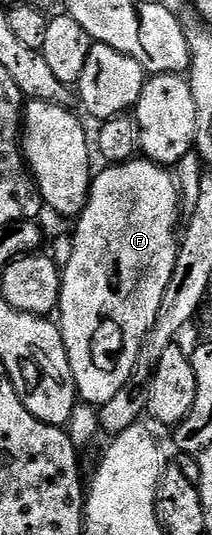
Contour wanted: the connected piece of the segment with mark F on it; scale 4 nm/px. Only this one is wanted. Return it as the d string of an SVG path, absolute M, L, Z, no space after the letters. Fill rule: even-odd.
M133 159L109 164L95 174L92 185L88 188L88 202L84 204L84 210L75 218L76 234L72 237L72 254L68 262L63 262L62 276L60 278L60 308L58 310L58 324L60 334L64 340L64 346L70 359L70 371L74 375L74 383L79 400L85 405L99 407L110 403L114 394L130 379L130 371L134 371L134 359L138 359L138 351L144 342L144 336L148 334L148 328L154 323L158 315L158 307L162 307L162 291L166 291L166 283L170 283L170 271L174 271L174 259L178 248L178 225L176 229L176 185L167 168L156 165L147 159Z

